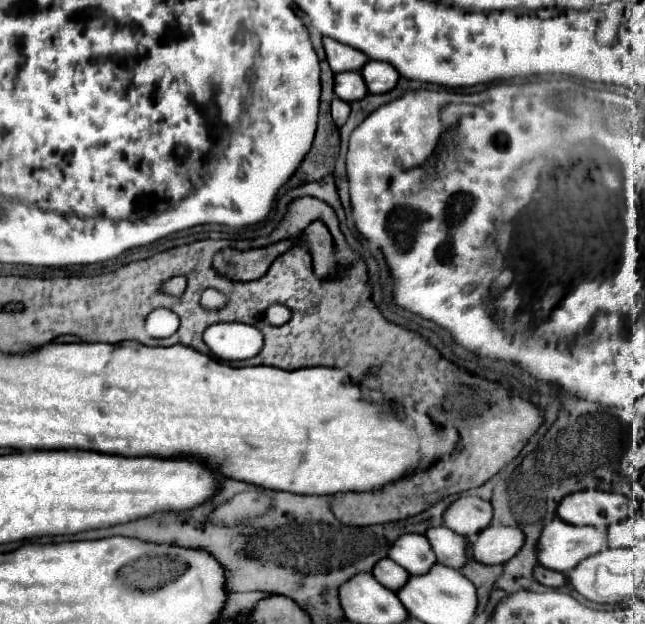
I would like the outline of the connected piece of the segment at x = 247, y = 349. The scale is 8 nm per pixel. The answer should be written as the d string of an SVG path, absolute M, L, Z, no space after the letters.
M243 323L214 324L205 330L203 339L221 360L247 360L263 348L263 334Z

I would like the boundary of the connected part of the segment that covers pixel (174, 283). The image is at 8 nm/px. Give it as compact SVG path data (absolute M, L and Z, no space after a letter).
M177 276L177 278L171 278L171 280L167 280L163 284L163 292L177 296L177 294L181 294L185 290L185 286L187 286L187 280L183 276Z

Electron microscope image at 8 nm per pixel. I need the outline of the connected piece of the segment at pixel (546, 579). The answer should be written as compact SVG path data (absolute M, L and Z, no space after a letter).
M543 566L535 568L535 580L539 580L543 586L551 586L551 588L559 588L559 586L567 584L567 576L565 574L549 570L549 568L543 568Z

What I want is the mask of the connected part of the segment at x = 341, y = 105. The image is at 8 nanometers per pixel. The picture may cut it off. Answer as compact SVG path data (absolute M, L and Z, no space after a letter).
M333 98L333 102L331 102L331 114L333 114L333 120L335 120L335 124L339 128L347 122L349 112L351 112L351 106L347 102L343 102L341 98Z

